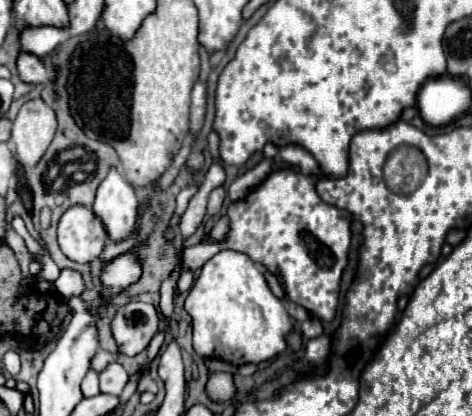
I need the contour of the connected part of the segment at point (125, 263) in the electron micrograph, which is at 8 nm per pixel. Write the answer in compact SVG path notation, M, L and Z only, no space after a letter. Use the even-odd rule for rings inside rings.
M127 252L127 254L121 254L117 256L105 270L103 270L103 284L107 286L103 296L109 298L111 294L115 292L121 292L123 288L127 288L129 284L137 282L141 276L141 266L137 262L137 258Z

